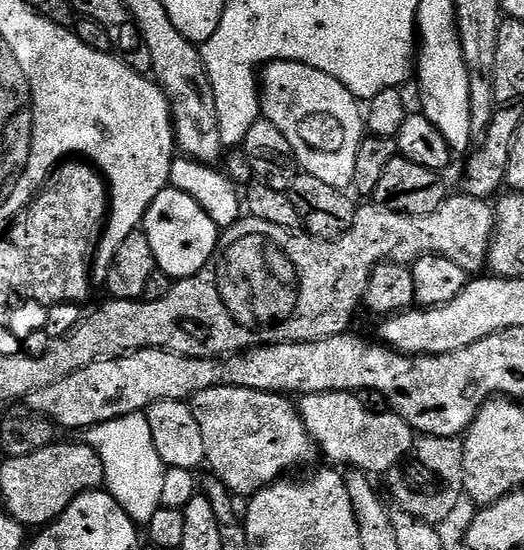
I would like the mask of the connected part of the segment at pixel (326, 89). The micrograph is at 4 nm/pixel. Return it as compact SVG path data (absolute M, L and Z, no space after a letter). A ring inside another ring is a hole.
M278 59L275 63L267 64L262 74L264 76L258 82L258 94L263 118L278 125L282 137L290 141L290 149L294 149L299 170L305 175L318 177L318 181L325 185L334 185L334 189L347 192L353 183L358 149L366 133L364 113L357 99L348 92L346 85L342 85L342 81L305 63Z

